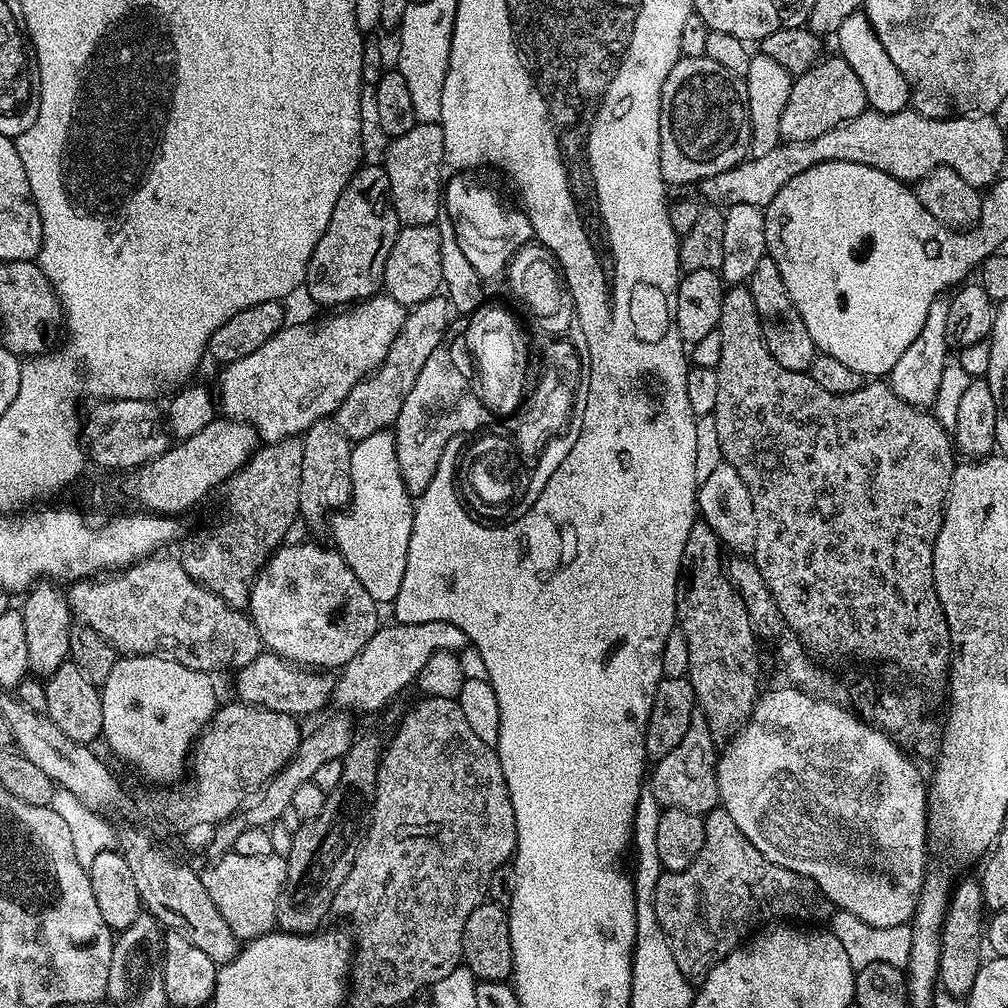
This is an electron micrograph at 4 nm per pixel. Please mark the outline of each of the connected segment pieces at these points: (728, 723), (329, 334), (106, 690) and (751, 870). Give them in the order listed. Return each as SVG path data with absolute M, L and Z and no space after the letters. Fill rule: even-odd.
M703 518L697 519L682 554L680 585L676 588L676 619L678 631L686 638L686 678L696 695L699 711L708 719L713 734L731 738L748 721L762 687L760 648L752 633L754 625L744 600L728 580L723 554L718 534L710 530Z
M377 294L368 297L363 302L357 303L349 310L341 312L344 312L341 316L334 316L330 320L326 320L318 325L317 328L311 328L308 324L296 324L293 328L285 326L280 329L278 334L274 334L274 338L270 338L270 342L266 342L266 346L258 346L258 350L254 350L254 354L246 354L246 358L238 358L238 362L227 365L221 371L224 373L220 376L220 398L218 396L219 407L221 409L224 407L223 415L229 420L245 420L247 424L251 424L256 429L257 437L264 444L273 444L279 440L284 440L288 436L300 436L308 431L309 426L315 420L331 417L335 413L336 407L346 398L346 394L350 394L350 390L354 390L354 386L359 380L376 371L377 366L384 361L386 354L390 350L390 346L394 342L394 338L398 334L398 330L402 330L406 308L405 305L394 302L394 298L390 298L387 294Z
M124 656L117 659L109 678L100 688L103 743L108 743L114 755L133 764L146 779L163 786L175 785L189 767L190 753L197 736L204 731L218 707L212 680L209 673L195 672L164 656Z
M724 807L713 808L703 821L704 841L694 862L681 872L664 872L654 890L654 914L658 914L658 922L674 950L674 962L678 962L678 970L682 970L685 978L693 982L706 979L714 965L722 962L722 958L729 956L735 948L741 947L745 939L744 928L753 924L755 929L759 929L761 926L756 920L764 924L760 916L768 916L772 921L780 916L789 916L792 922L824 922L834 912L834 905L824 897L819 884L815 884L809 876L767 860L744 837L742 830L734 826L734 818L726 814Z

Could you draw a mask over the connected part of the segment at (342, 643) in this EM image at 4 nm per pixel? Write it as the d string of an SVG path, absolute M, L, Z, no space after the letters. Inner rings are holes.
M288 542L277 548L271 558L264 563L262 571L257 574L246 609L247 615L250 617L252 625L258 630L261 645L267 651L287 660L289 665L303 666L309 670L339 670L350 662L350 658L354 658L360 653L362 646L366 646L366 642L370 642L370 638L375 634L377 628L381 627L382 619L380 620L379 614L376 613L378 611L377 602L374 598L370 598L370 594L366 594L366 586L362 586L362 582L358 582L358 574L354 574L354 570L350 570L350 566L346 566L342 554L337 552L335 547L323 548L320 544L292 543Z

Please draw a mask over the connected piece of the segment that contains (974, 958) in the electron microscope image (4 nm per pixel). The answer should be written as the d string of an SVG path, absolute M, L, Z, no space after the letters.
M979 879L964 880L952 889L952 897L948 900L948 909L942 922L940 935L940 961L938 962L938 984L947 995L967 998L970 990L974 990L974 978L978 978L978 970L982 963L982 929L986 924L986 909Z

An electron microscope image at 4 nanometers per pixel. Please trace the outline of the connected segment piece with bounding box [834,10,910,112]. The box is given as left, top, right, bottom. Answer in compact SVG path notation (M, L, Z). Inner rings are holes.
M864 11L850 14L842 26L834 34L838 47L838 55L850 65L854 74L860 76L864 93L868 99L867 107L873 112L903 112L910 104L910 89L906 78L902 78L902 70L894 66L890 54L886 54L886 46L878 40L878 34L870 26L868 16Z

